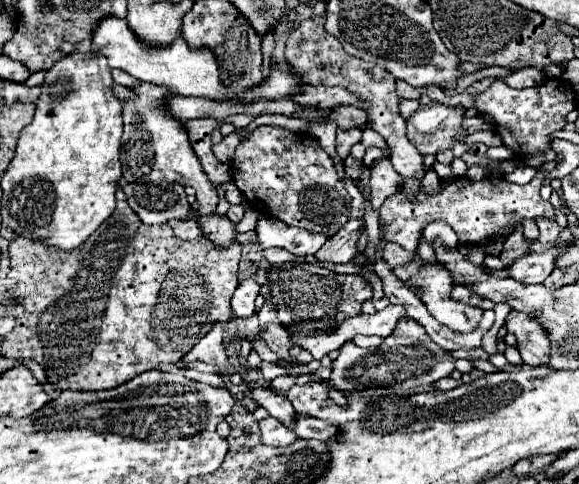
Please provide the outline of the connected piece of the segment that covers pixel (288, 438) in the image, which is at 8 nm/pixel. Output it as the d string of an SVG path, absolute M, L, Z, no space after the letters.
M265 417L259 421L259 427L261 427L261 441L265 445L271 445L271 447L285 447L289 443L295 441L295 433L285 429L277 419L273 417Z

